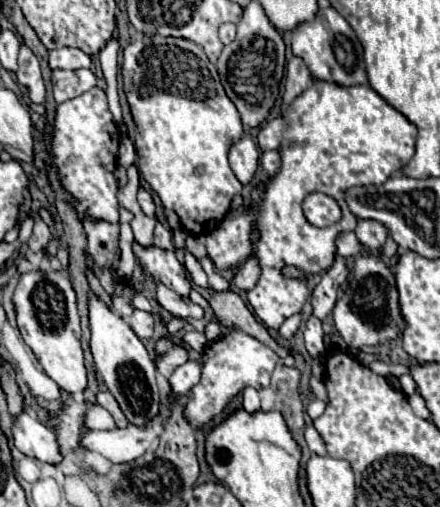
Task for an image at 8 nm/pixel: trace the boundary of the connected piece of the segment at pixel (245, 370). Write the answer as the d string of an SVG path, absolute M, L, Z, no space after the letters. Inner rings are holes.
M231 331L227 337L221 337L219 341L213 341L205 347L203 355L203 375L201 381L189 391L189 403L185 407L187 419L193 423L193 427L207 425L215 415L221 415L229 401L243 389L251 386L255 389L269 386L271 373L279 361L279 357L273 349L257 341L255 337L243 333L243 331Z

